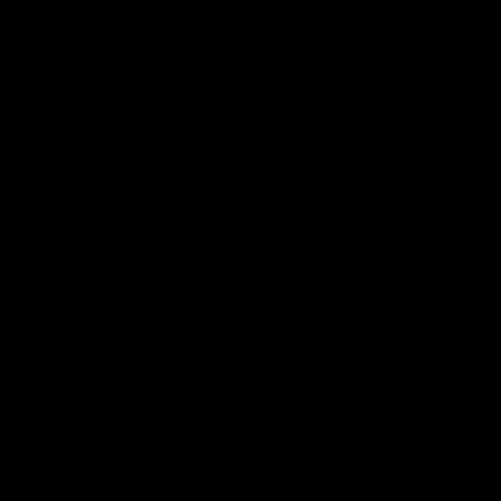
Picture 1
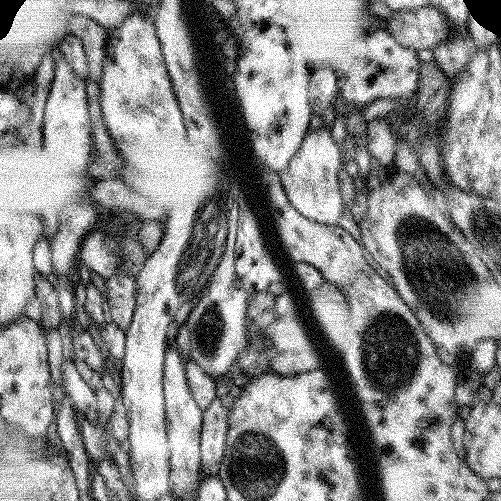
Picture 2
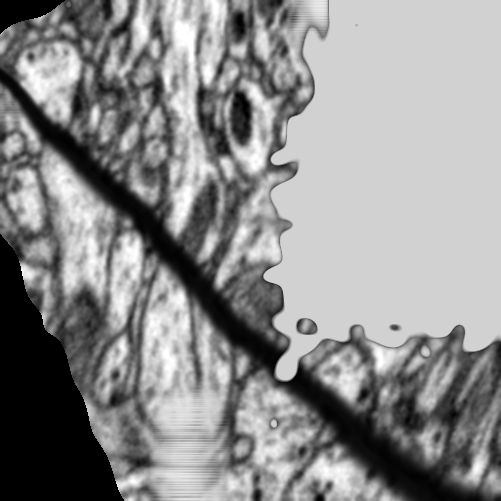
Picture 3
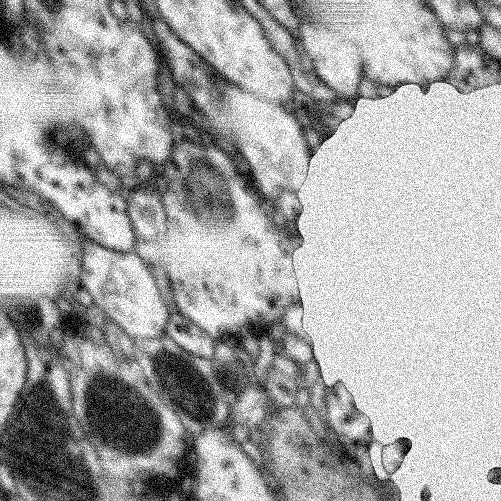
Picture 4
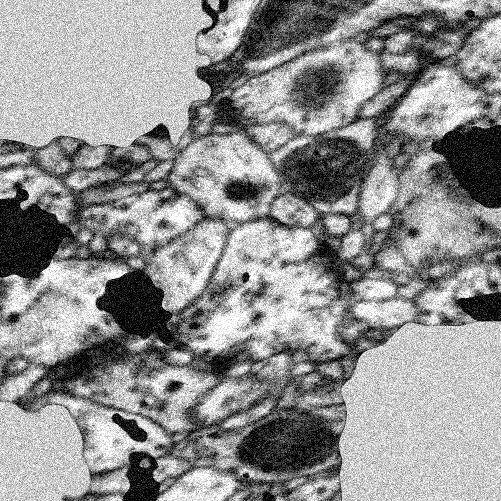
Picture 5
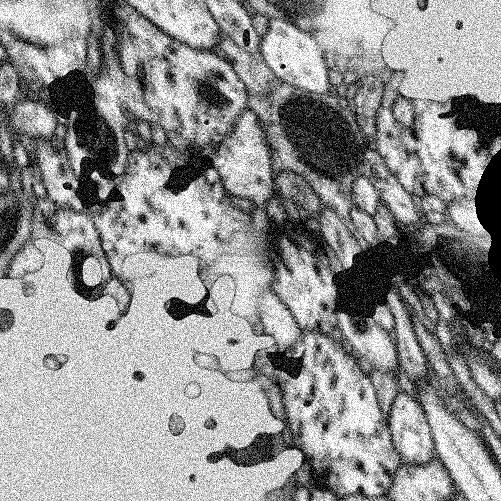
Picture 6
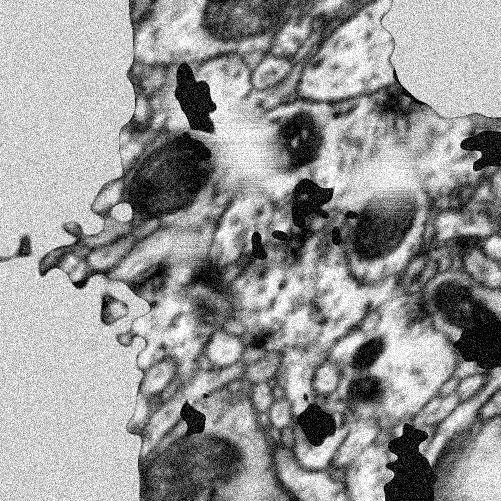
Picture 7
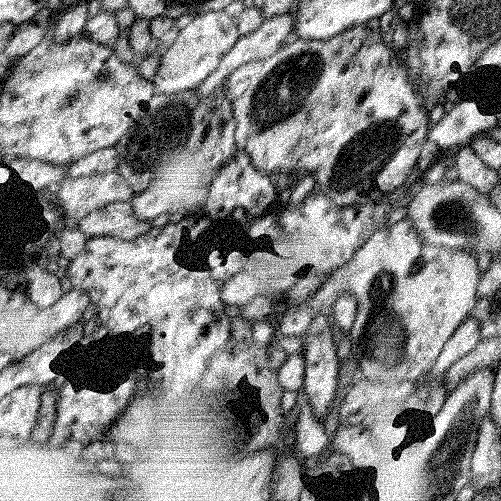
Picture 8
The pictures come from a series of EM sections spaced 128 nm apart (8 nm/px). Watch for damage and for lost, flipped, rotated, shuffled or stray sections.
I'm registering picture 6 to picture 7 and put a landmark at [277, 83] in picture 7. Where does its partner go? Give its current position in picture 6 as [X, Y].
[227, 31]

